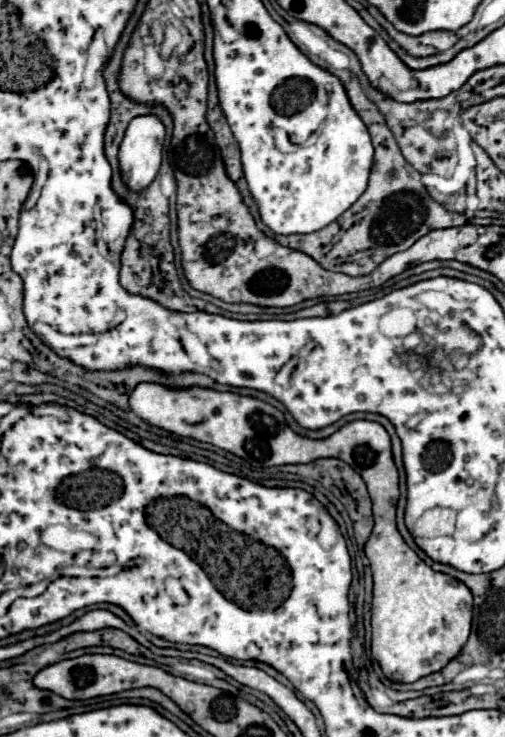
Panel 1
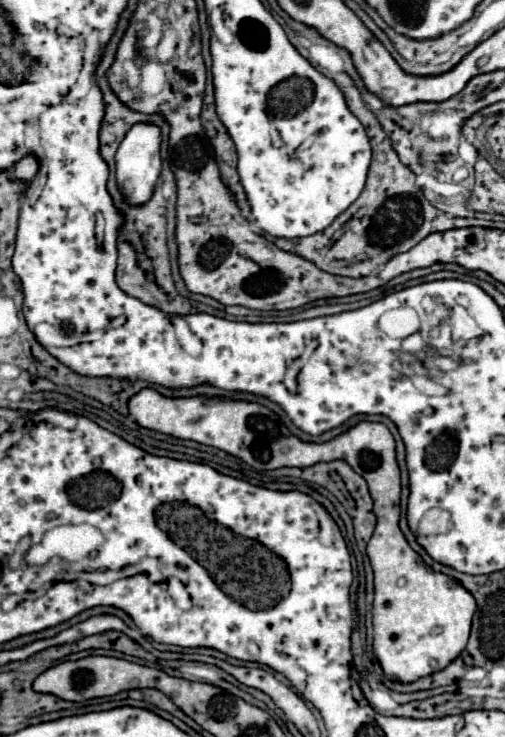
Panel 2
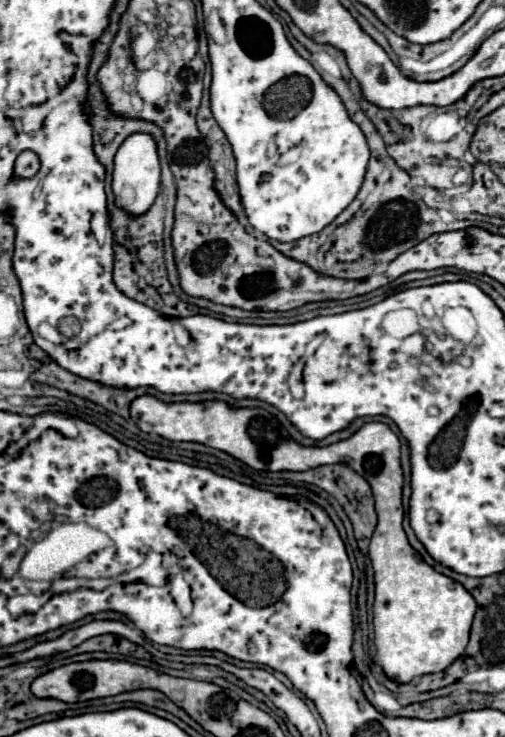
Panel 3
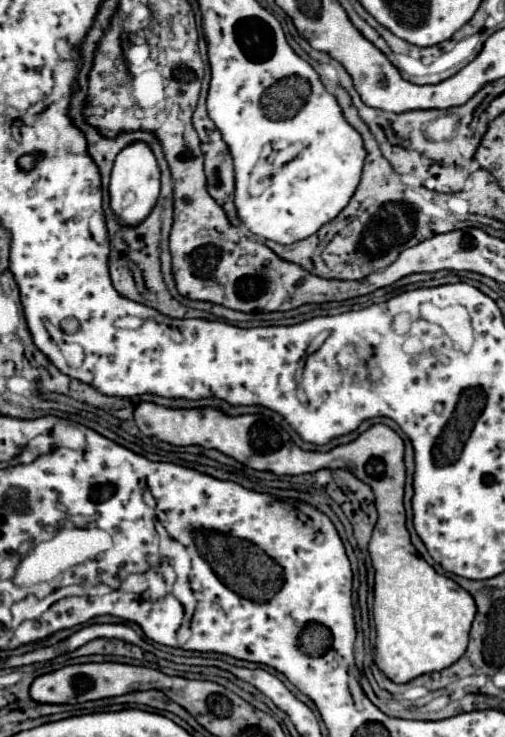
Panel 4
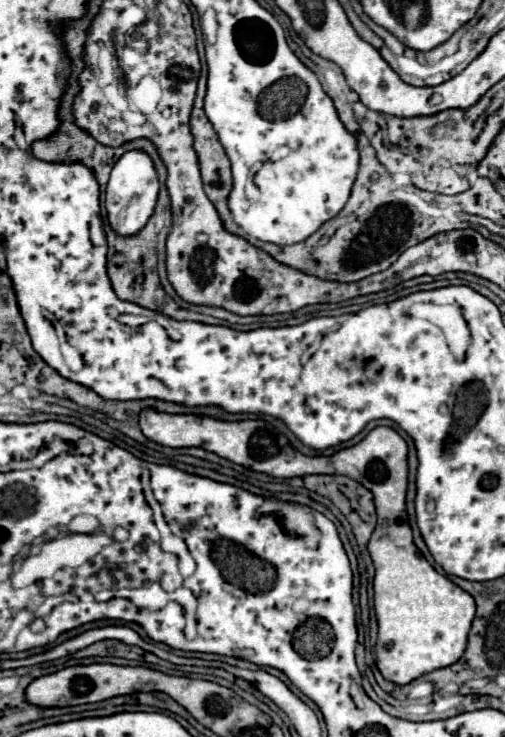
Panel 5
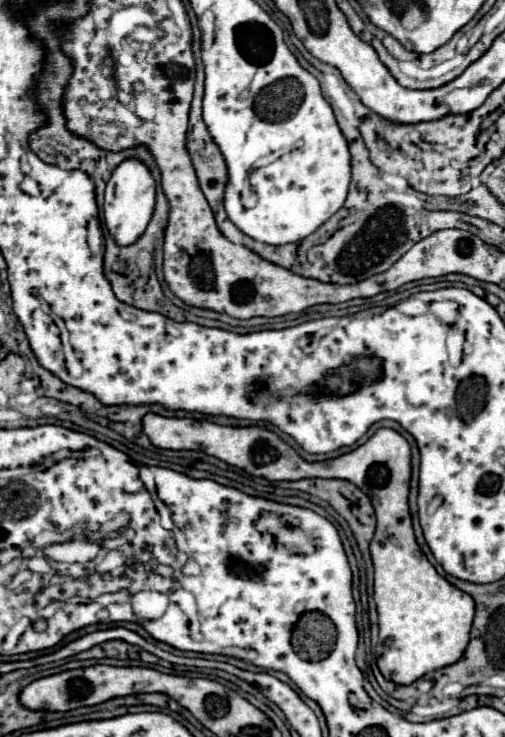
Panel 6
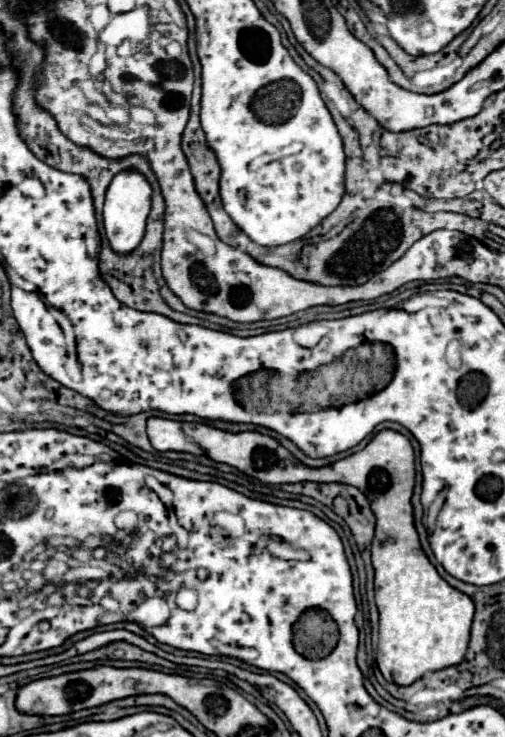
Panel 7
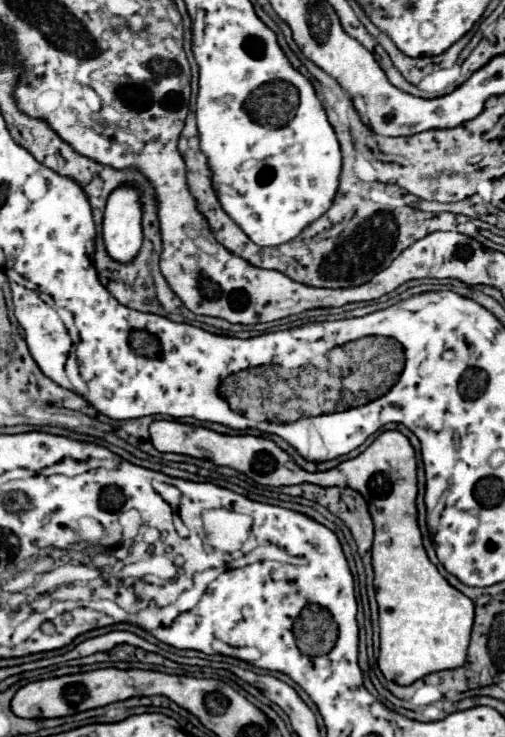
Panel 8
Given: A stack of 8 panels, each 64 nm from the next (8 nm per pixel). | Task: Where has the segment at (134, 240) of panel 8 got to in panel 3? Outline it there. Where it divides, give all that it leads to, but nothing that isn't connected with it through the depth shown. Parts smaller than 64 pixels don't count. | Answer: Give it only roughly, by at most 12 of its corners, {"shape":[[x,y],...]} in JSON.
{"shape":[[130,136],[114,156],[114,204],[142,216],[160,192],[152,136]]}

